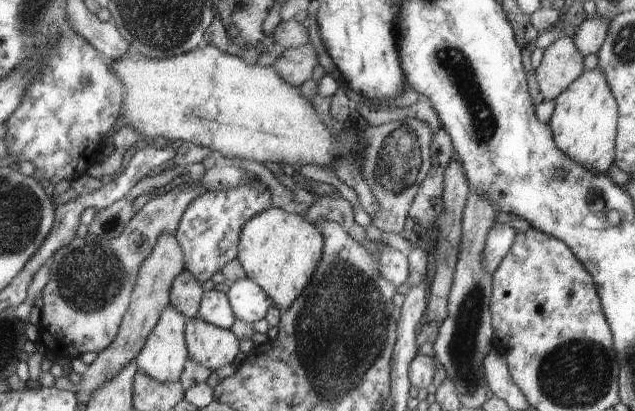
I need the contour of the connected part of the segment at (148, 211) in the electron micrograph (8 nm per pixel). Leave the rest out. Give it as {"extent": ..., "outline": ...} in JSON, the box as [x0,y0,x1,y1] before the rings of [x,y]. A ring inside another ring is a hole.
{"extent":[39,162,259,360],"outline":[[[221,162],[212,169],[206,169],[199,181],[191,179],[188,184],[176,186],[161,197],[149,200],[133,214],[121,235],[99,242],[92,241],[89,233],[85,239],[79,239],[76,235],[69,245],[58,249],[46,261],[51,273],[39,301],[39,342],[54,357],[69,360],[81,358],[84,353],[99,353],[109,347],[115,341],[115,335],[119,333],[124,315],[131,305],[139,265],[152,255],[163,235],[175,235],[185,208],[209,190],[252,186],[259,182],[259,177]]]}

